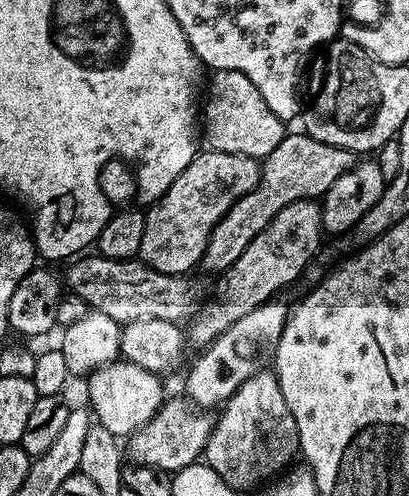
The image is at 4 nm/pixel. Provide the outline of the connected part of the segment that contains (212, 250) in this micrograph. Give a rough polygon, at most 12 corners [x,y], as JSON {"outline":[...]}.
{"outline":[[284,134],[217,221],[202,270],[229,270],[285,205],[326,195],[356,152]]}

